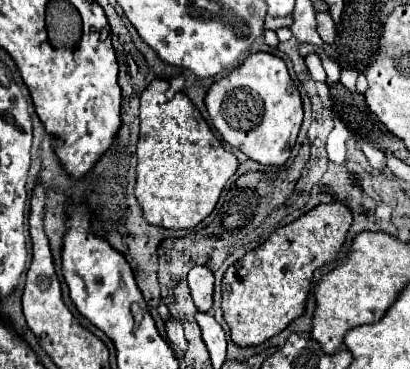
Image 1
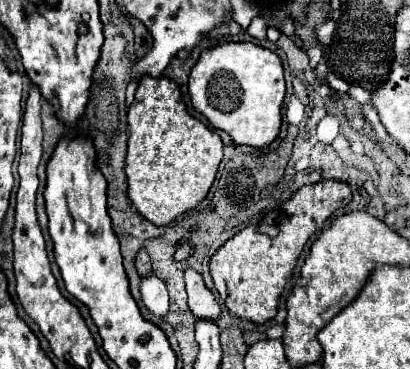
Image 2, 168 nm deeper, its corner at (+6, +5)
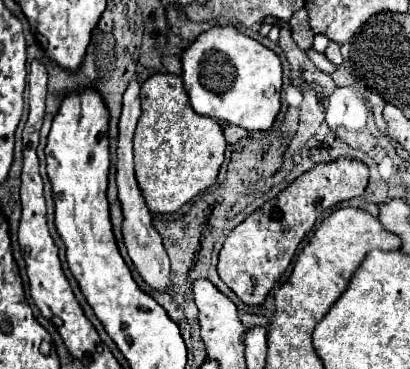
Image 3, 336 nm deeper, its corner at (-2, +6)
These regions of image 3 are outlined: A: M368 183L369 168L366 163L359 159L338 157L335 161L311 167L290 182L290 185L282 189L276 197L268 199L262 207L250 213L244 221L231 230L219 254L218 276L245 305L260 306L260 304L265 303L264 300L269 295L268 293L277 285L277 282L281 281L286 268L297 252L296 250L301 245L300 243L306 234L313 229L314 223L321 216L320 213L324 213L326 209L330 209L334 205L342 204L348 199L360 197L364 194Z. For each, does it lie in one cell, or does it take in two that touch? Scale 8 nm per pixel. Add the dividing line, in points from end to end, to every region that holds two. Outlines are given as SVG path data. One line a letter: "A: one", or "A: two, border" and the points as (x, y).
A: one

